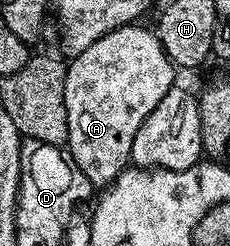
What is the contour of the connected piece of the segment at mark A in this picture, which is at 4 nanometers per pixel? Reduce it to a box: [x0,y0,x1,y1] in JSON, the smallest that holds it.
[66,23,177,186]

